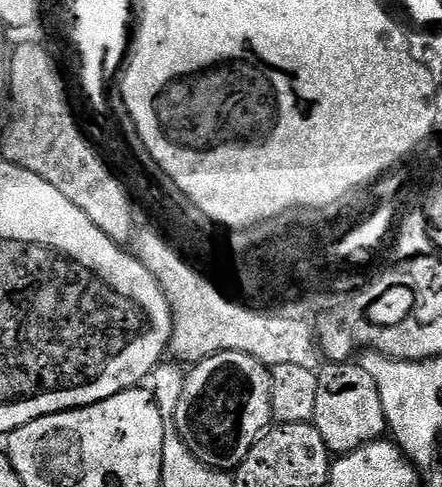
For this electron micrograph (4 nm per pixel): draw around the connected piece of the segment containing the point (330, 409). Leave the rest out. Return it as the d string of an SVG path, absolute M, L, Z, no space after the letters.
M353 361L326 364L321 367L316 384L316 412L312 423L324 438L324 444L330 449L331 455L350 454L370 442L377 442L387 433L388 427L384 416L384 406L380 404L380 394L372 376L364 372L360 364Z

